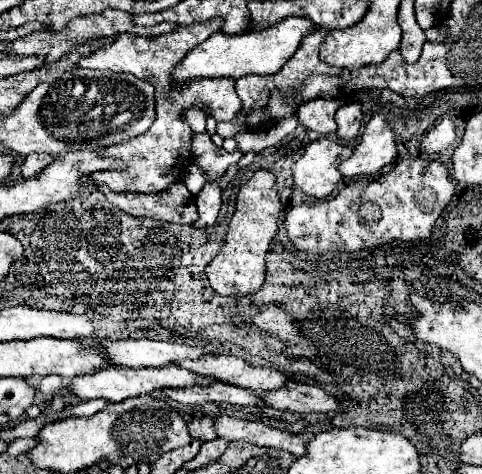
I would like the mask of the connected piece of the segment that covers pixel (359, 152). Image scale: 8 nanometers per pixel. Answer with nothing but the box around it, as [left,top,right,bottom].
[338,112,396,176]

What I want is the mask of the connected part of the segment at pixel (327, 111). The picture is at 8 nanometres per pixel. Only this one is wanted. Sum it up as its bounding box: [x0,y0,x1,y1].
[298,100,342,134]

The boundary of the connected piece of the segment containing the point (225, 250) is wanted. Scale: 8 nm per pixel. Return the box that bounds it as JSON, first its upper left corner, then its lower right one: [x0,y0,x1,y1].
[204,170,282,296]

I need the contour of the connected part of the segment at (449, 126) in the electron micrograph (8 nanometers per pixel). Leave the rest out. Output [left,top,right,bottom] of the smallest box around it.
[422,116,456,154]

